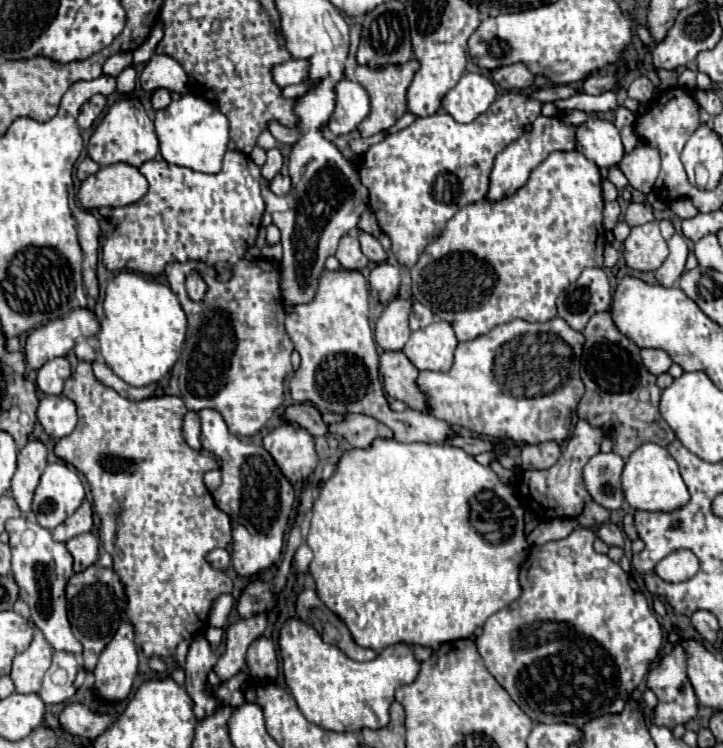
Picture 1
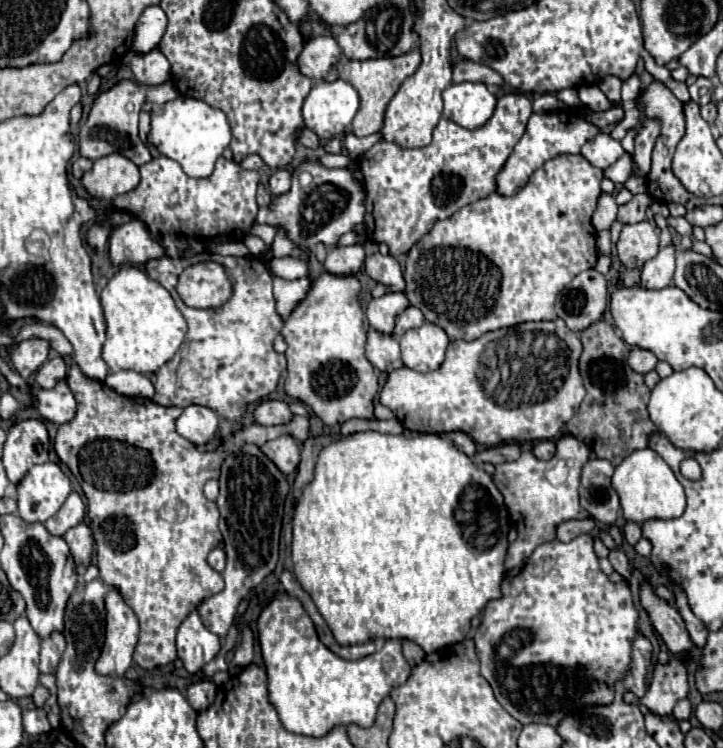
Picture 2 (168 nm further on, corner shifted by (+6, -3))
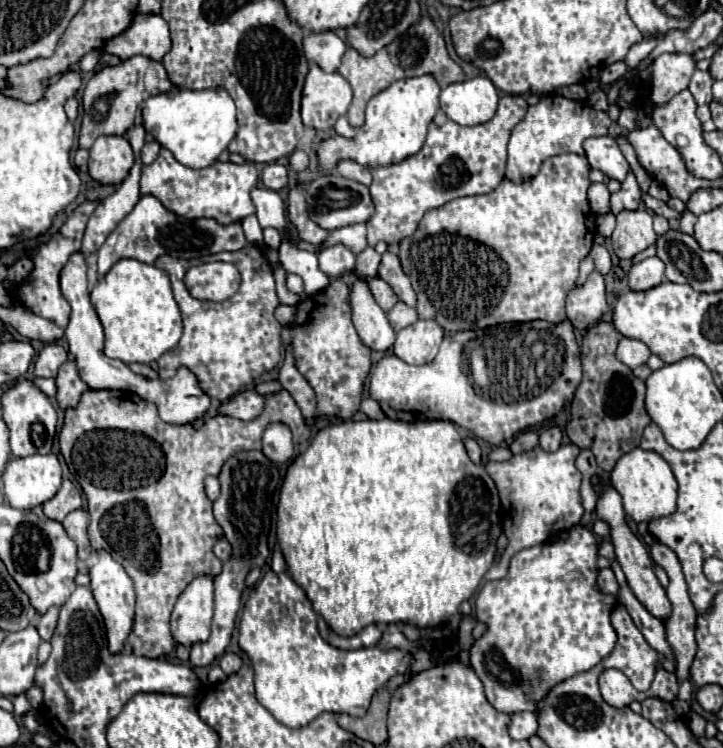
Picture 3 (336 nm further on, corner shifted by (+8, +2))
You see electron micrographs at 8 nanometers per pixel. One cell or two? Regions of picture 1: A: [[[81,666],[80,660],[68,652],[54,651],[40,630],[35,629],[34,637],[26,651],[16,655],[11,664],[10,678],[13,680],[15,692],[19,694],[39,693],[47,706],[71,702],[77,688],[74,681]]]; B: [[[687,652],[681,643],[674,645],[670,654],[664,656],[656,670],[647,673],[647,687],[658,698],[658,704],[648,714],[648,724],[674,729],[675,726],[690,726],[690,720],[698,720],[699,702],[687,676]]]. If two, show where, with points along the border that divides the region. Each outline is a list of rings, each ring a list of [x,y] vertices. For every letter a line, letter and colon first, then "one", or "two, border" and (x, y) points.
A: two, border (55, 651), (51, 655), (51, 662), (42, 677), (39, 692)
B: one

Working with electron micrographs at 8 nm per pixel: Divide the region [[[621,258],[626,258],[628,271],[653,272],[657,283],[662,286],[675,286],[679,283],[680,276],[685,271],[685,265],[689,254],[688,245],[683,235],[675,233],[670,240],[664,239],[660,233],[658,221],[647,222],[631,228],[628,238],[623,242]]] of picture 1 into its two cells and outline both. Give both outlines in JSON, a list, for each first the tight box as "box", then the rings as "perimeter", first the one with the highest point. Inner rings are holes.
[{"box":[621,221,669,271],"perimeter":[[[658,221],[631,228],[623,245],[621,258],[626,258],[628,271],[656,271],[669,254],[667,240],[660,233]]]},{"box":[653,233,689,287],"perimeter":[[[675,233],[667,241],[667,246],[669,249],[668,257],[666,257],[658,270],[653,271],[653,274],[657,283],[671,287],[679,283],[680,276],[685,271],[689,250],[685,237],[678,233]]]}]

